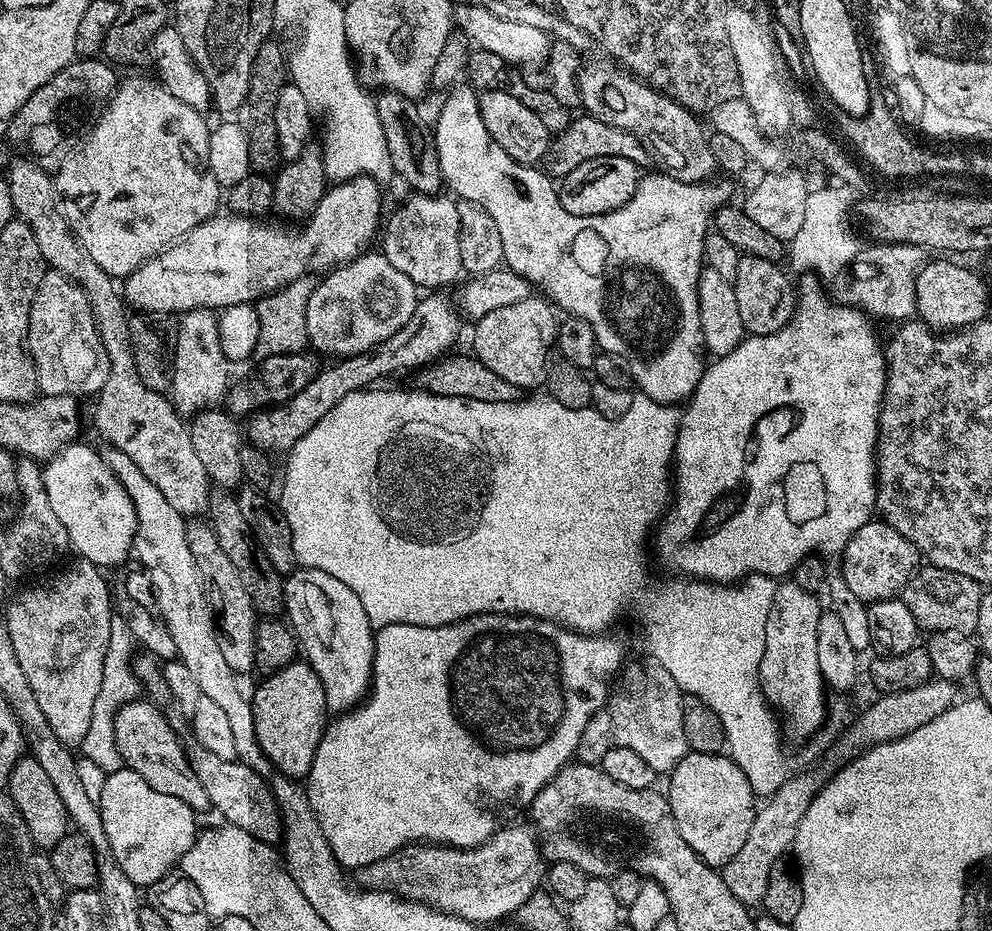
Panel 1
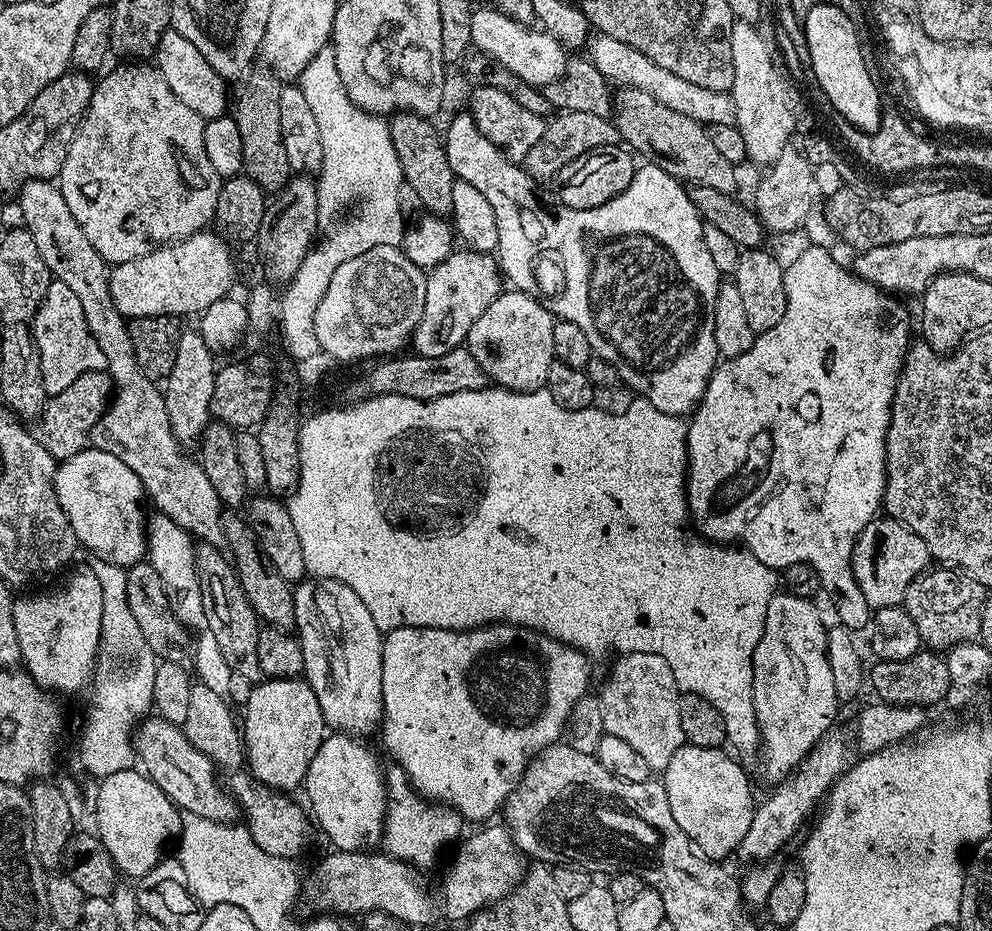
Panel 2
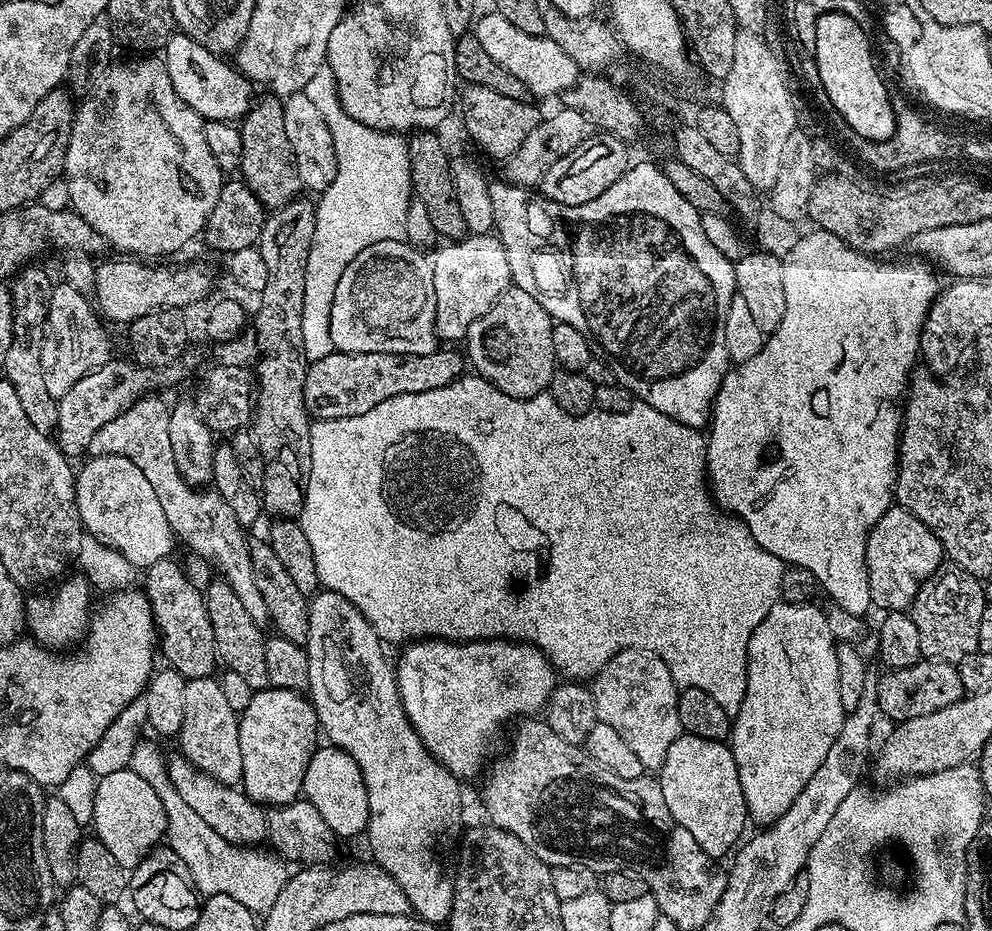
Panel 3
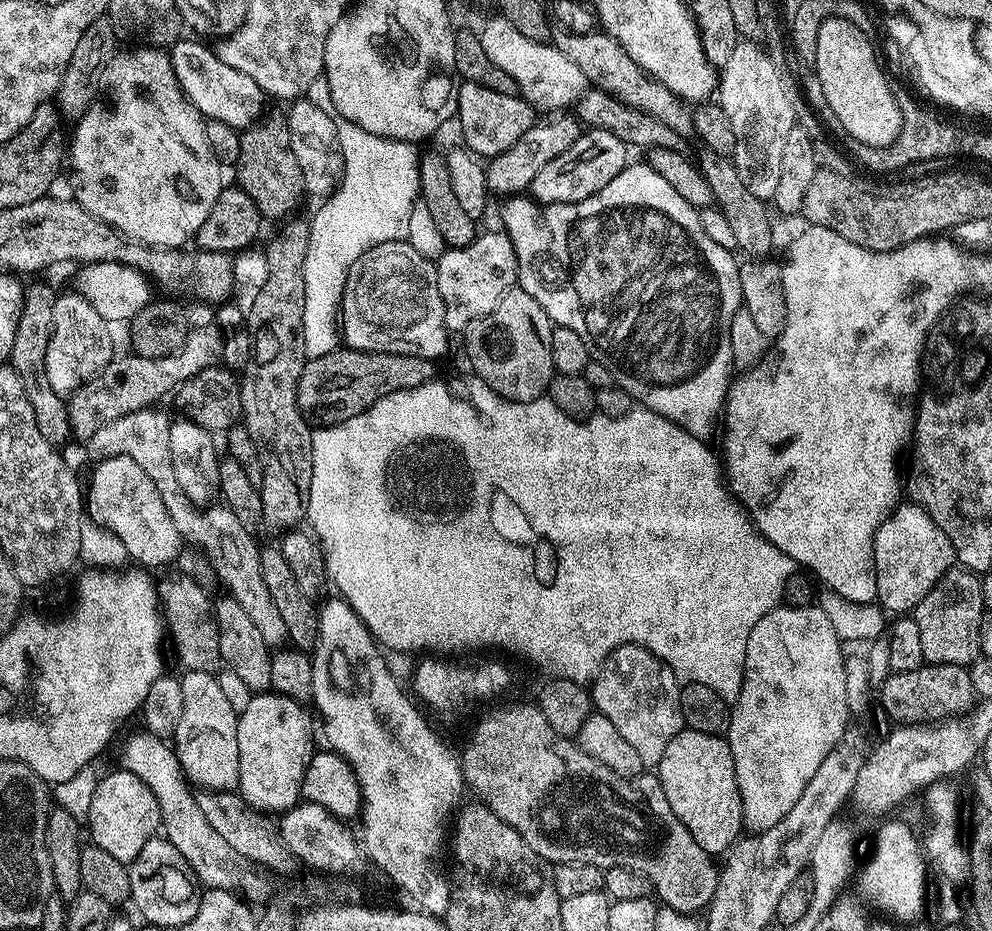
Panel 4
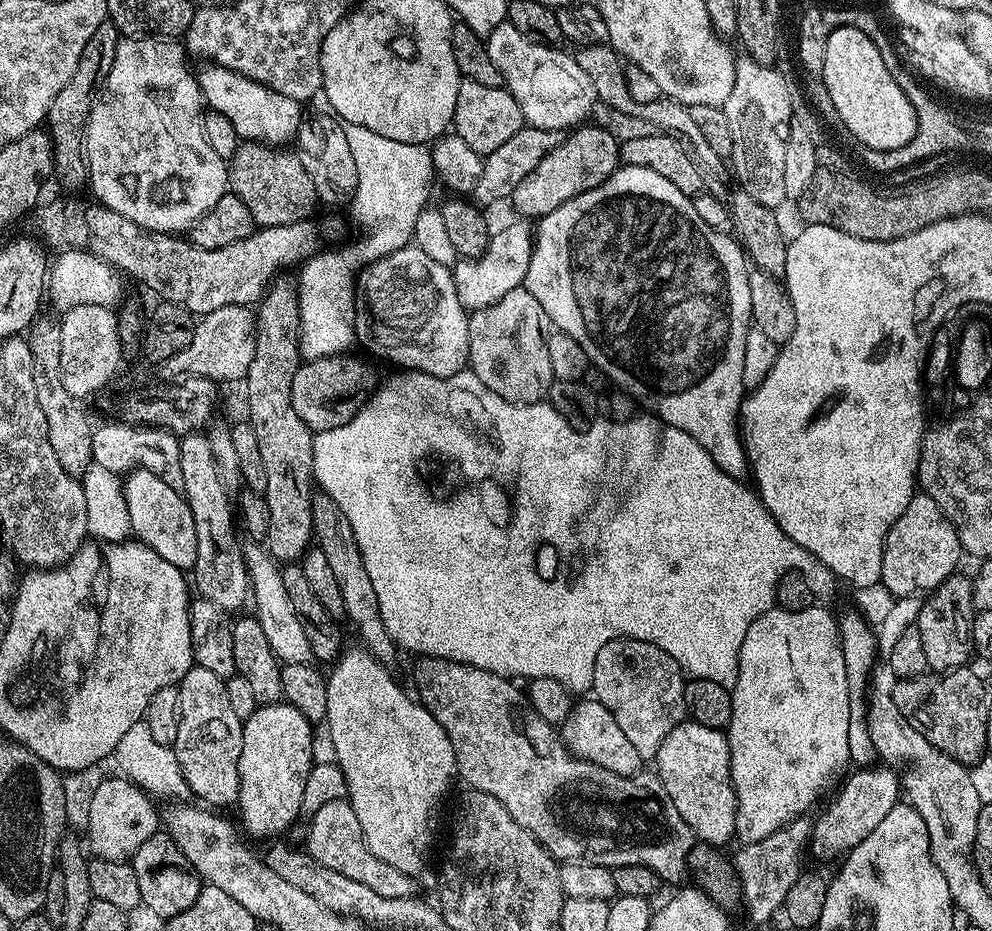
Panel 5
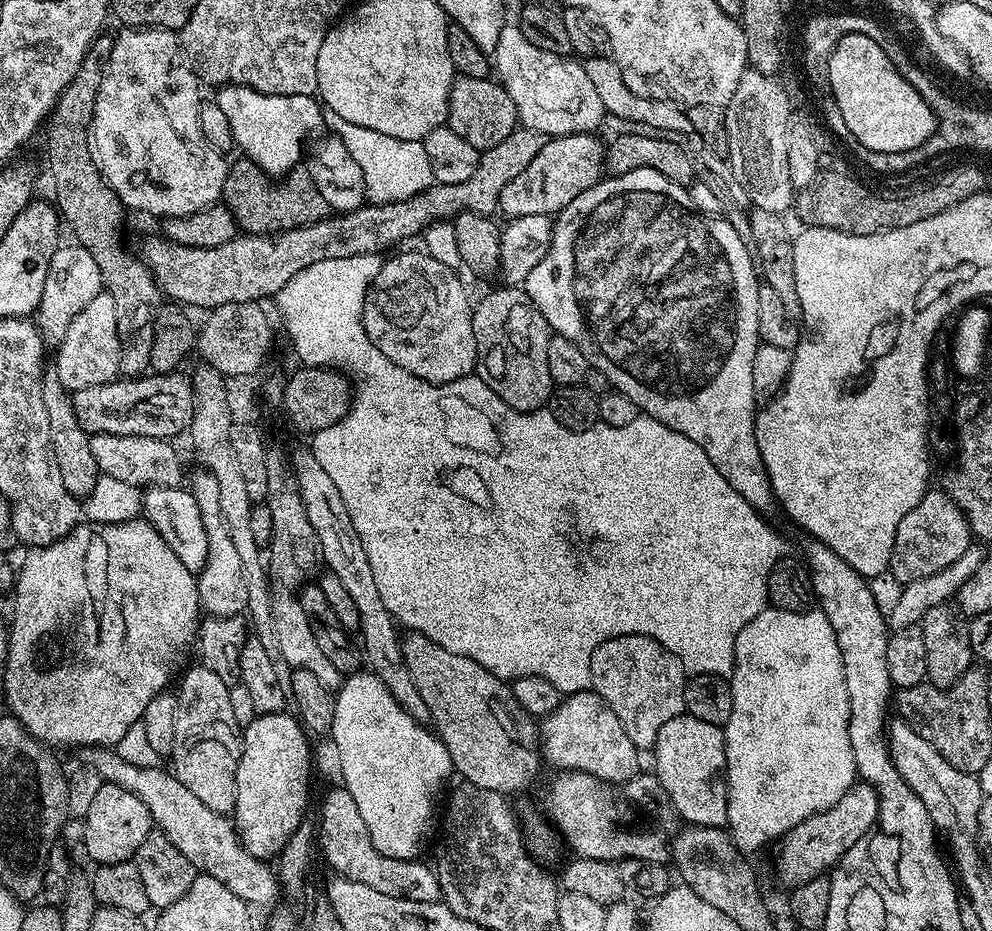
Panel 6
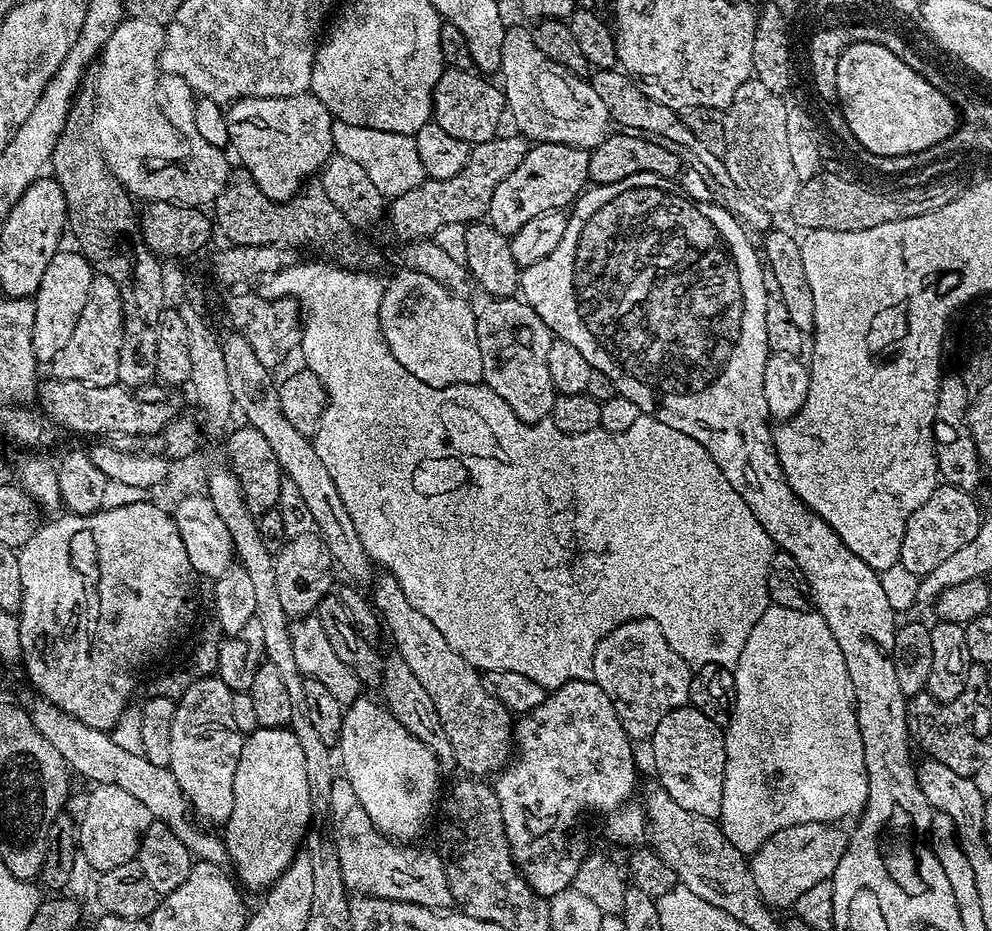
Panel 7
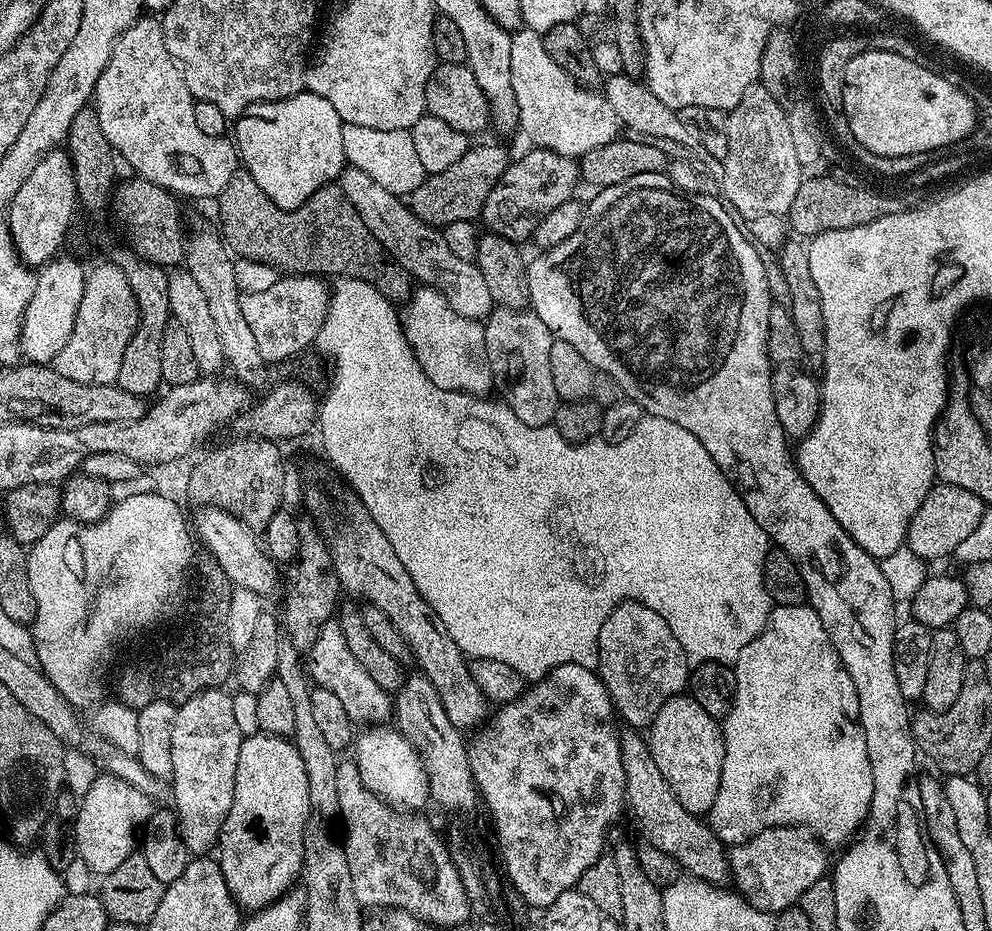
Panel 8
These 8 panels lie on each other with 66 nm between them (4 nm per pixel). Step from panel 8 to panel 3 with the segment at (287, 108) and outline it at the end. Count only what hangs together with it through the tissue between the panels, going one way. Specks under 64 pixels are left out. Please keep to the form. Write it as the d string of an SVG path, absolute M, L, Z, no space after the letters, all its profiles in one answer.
M173 34L162 49L162 59L174 82L174 90L186 106L190 106L205 120L239 122L244 119L254 99L254 85L239 68L228 64L227 59L206 50L198 42L183 34Z

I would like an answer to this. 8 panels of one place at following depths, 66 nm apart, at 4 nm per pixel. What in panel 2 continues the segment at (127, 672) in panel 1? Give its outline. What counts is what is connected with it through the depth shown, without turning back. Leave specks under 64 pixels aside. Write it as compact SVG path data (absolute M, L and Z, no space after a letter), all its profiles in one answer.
M93 559L90 567L102 589L100 649L90 683L90 708L80 736L80 762L93 779L135 767L133 735L144 718L153 711L154 681L158 657L142 638L142 630L130 611L126 598L128 571L120 564Z

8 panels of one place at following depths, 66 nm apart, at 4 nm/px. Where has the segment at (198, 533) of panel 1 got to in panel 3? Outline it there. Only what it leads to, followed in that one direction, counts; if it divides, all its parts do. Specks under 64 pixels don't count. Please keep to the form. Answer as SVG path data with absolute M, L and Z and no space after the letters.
M216 578L216 581L206 588L206 599L210 622L214 626L216 655L222 661L223 667L229 672L239 674L254 690L269 687L264 645L266 636L265 633L260 633L263 632L261 625L256 624L254 618L250 618L250 613L242 606L238 594L234 594L232 587L222 578Z

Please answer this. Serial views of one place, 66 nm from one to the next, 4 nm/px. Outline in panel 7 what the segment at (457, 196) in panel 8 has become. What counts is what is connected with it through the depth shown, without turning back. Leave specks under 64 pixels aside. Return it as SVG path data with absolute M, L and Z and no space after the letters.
M498 134L490 142L471 145L472 153L466 166L462 166L454 178L426 178L387 205L386 220L392 223L392 232L400 242L432 238L444 226L455 223L469 225L487 217L494 190L498 190L498 185L521 165L530 147L529 141L519 134L504 135Z

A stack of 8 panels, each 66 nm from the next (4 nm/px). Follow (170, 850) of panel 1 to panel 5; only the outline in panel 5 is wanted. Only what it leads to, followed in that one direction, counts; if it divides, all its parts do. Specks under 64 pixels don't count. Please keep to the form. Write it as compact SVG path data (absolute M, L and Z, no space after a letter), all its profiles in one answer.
M104 778L94 798L90 798L90 818L86 829L86 844L93 857L102 860L127 861L161 827L161 817L156 817L153 797L138 784L123 778Z

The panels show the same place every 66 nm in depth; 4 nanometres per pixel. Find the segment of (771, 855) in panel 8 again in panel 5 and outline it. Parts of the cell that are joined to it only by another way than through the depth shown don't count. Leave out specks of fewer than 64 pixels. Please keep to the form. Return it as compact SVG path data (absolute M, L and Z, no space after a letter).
M864 766L856 770L841 786L832 805L811 825L811 855L813 852L820 860L843 857L851 848L858 846L858 842L862 842L862 838L866 838L870 830L874 830L874 826L886 818L886 814L890 814L902 796L901 777L891 771L895 772L888 766Z

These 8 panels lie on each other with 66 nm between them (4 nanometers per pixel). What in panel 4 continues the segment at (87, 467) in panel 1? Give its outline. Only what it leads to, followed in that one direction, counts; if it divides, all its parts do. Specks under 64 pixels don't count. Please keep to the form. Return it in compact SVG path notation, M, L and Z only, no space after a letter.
M112 456L95 467L92 490L88 493L91 511L93 508L100 515L99 521L126 546L129 557L148 570L178 559L182 547L178 526L174 526L174 518L170 518L170 510L150 474L129 456Z

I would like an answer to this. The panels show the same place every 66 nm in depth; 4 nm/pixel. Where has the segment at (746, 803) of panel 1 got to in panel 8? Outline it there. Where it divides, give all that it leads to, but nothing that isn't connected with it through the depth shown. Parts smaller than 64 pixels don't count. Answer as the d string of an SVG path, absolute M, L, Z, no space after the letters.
M681 694L670 698L658 710L646 739L658 770L662 770L662 778L670 782L670 790L674 790L678 802L697 814L709 812L714 798L718 798L718 782L722 782L724 730L721 721L706 714L690 694Z

